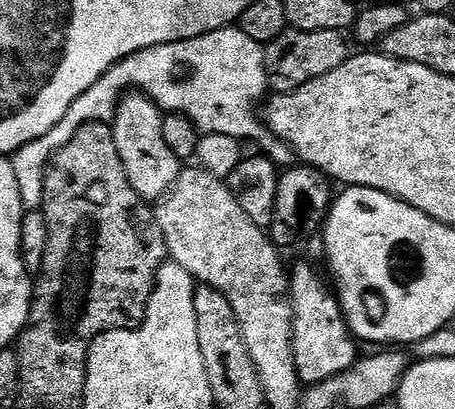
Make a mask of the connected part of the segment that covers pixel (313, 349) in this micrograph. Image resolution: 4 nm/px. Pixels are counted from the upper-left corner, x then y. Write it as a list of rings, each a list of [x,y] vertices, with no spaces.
[[[301,262],[292,267],[289,274],[289,302],[293,305],[293,351],[295,368],[302,383],[314,384],[331,380],[351,369],[359,359],[358,339],[349,328],[341,312],[341,303],[334,291],[325,287],[325,282]]]

